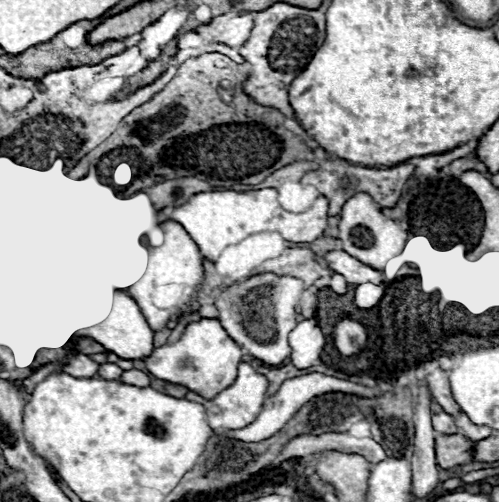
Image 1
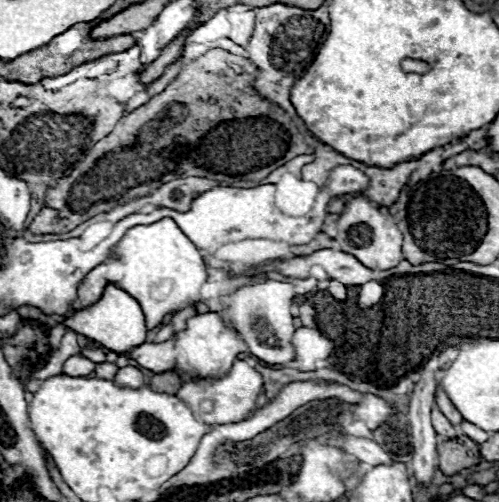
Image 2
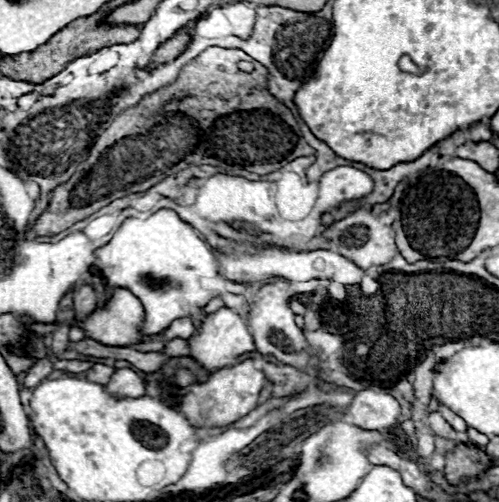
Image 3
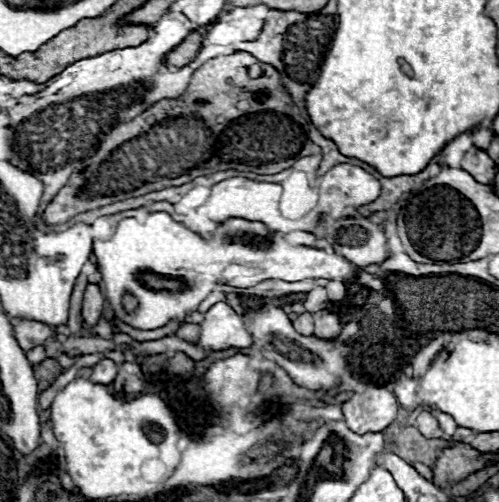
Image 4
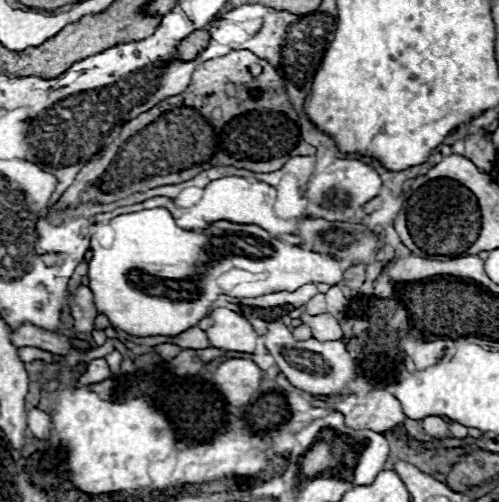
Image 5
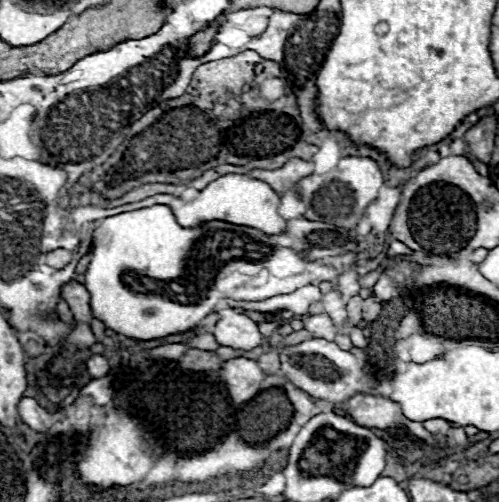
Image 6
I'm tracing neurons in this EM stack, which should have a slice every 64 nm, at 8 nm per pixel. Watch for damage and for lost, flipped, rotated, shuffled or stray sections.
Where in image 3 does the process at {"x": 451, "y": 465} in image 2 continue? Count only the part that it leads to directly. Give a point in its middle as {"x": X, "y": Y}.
{"x": 468, "y": 460}

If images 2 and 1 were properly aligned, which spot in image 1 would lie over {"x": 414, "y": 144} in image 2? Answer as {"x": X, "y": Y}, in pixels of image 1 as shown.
{"x": 412, "y": 149}

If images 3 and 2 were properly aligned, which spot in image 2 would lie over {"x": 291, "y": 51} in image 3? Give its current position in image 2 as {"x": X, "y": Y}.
{"x": 290, "y": 52}

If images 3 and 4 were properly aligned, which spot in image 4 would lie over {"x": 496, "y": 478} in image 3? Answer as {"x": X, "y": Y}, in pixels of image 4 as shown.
{"x": 479, "y": 474}

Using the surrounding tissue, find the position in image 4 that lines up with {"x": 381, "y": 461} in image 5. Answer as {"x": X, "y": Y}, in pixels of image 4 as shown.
{"x": 379, "y": 462}

